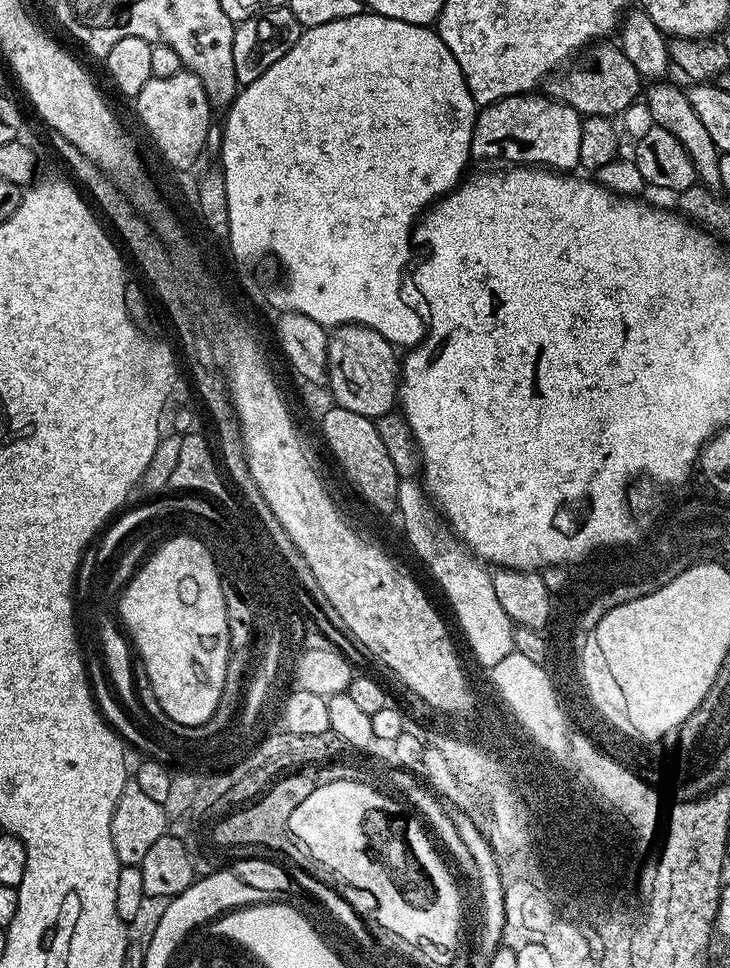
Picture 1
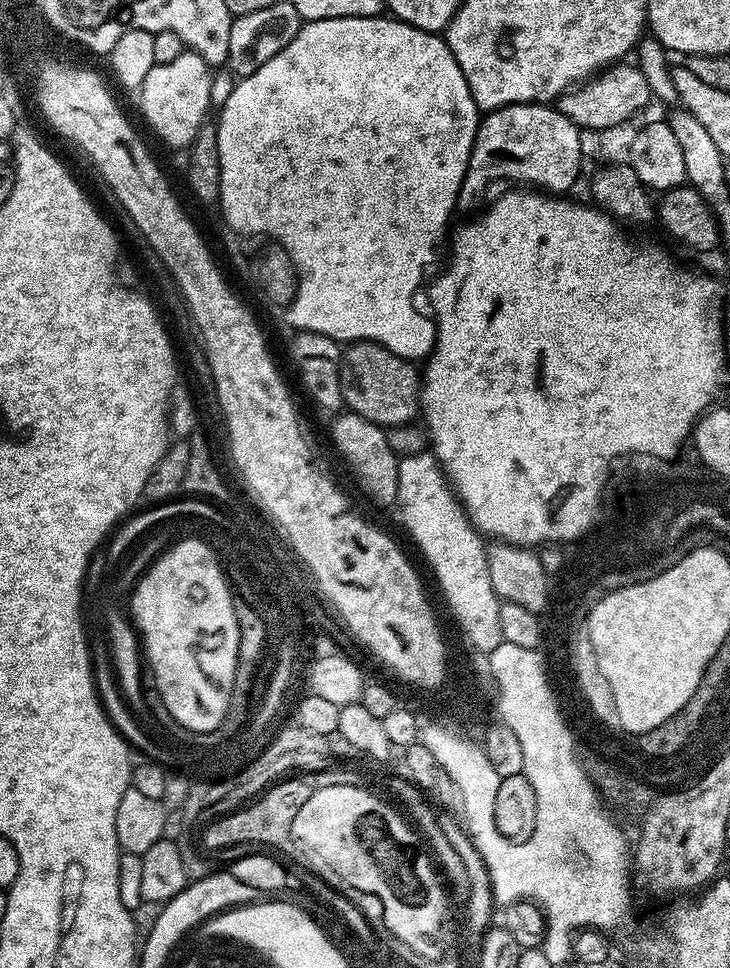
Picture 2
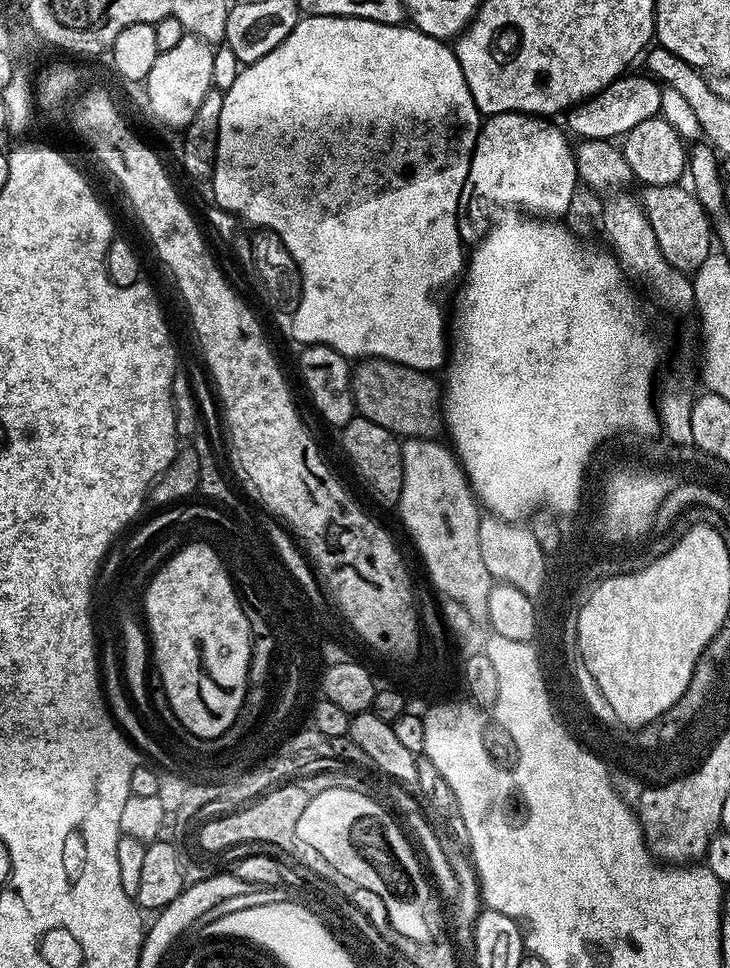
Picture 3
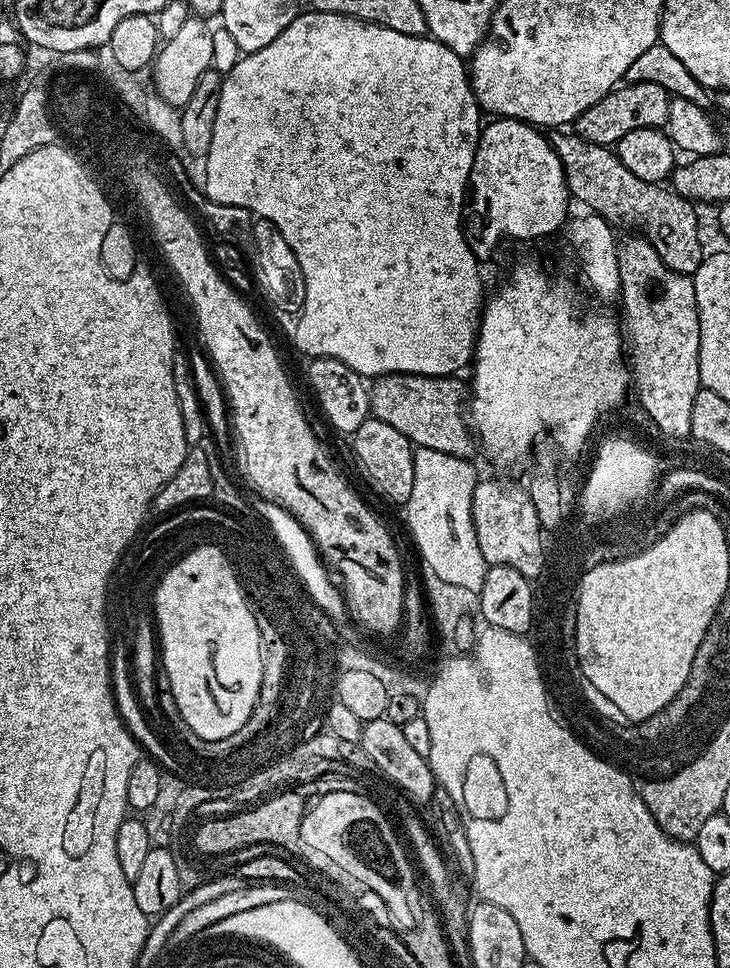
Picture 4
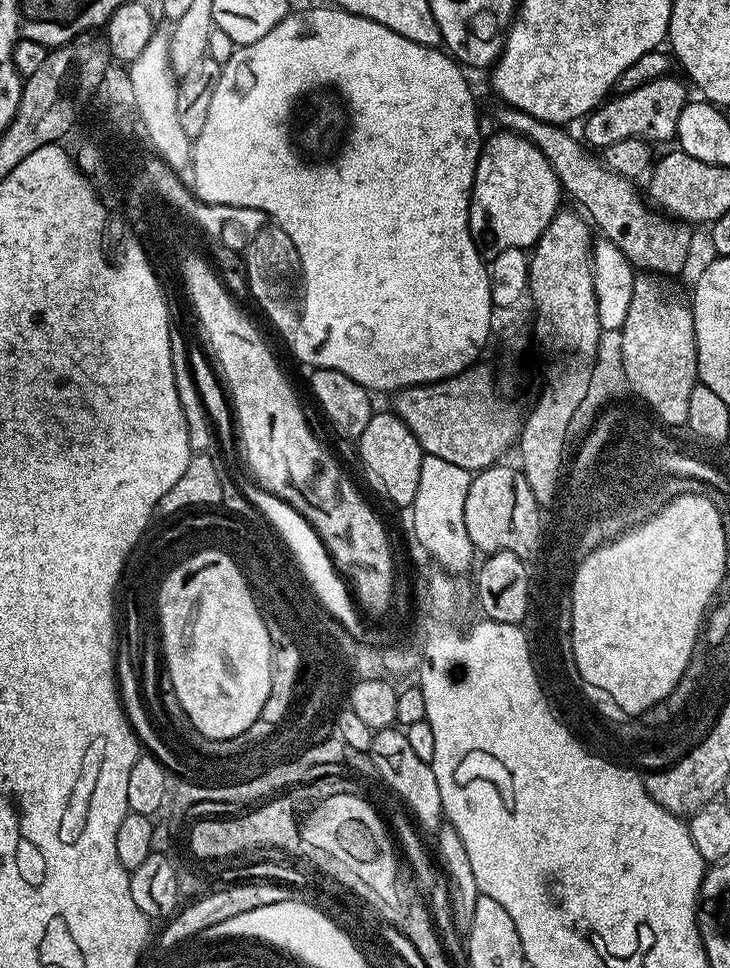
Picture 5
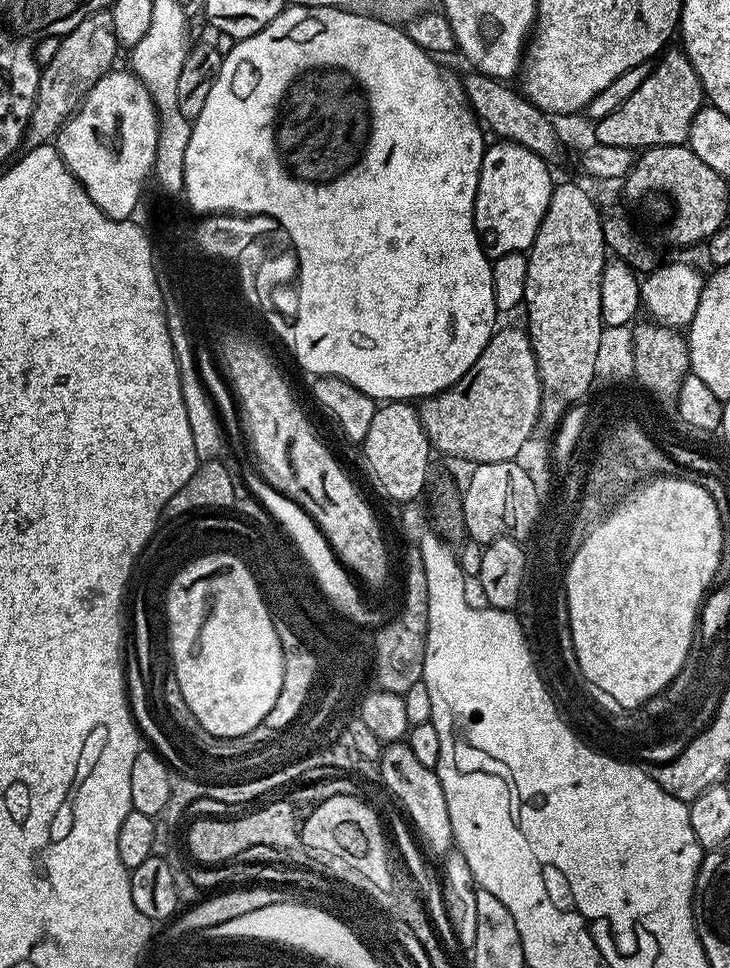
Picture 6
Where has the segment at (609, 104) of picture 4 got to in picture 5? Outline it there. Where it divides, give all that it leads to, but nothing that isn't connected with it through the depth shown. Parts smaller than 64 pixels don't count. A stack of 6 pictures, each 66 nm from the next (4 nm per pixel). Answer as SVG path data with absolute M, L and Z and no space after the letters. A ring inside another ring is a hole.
M672 74L659 76L658 79L646 82L634 90L620 92L605 99L604 103L588 113L583 121L582 127L584 127L585 136L583 139L593 149L597 148L596 150L603 150L612 143L636 137L647 142L671 141L676 134L678 114L682 114L685 104L690 99L690 93L684 89L685 81L683 79L675 80L674 76Z

